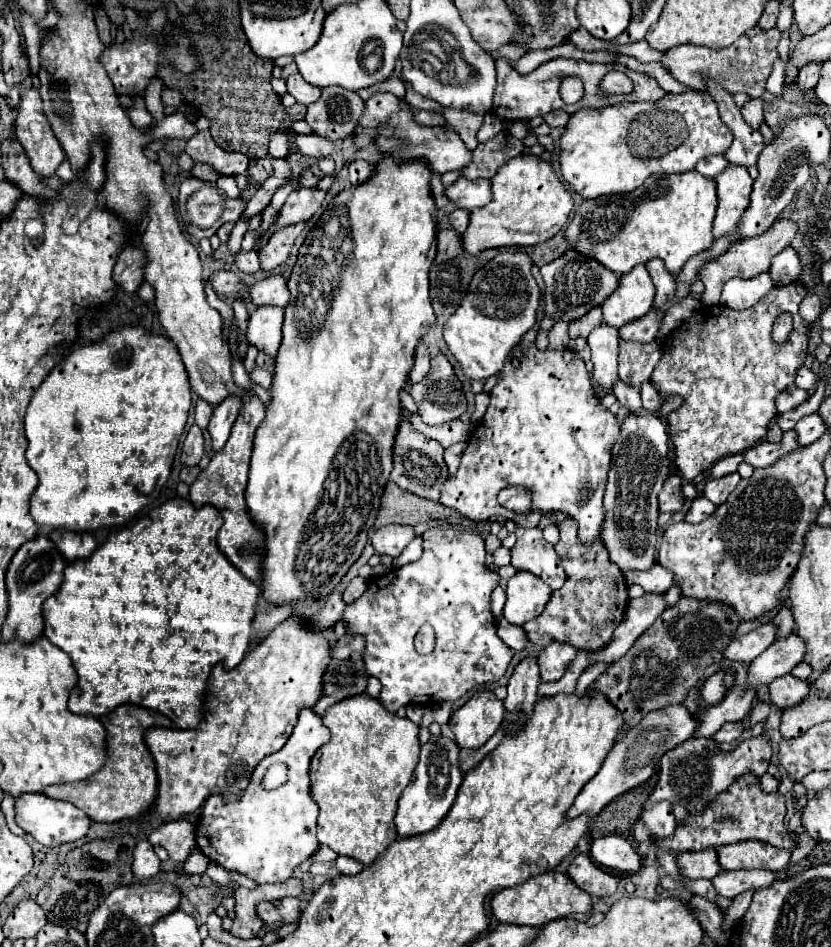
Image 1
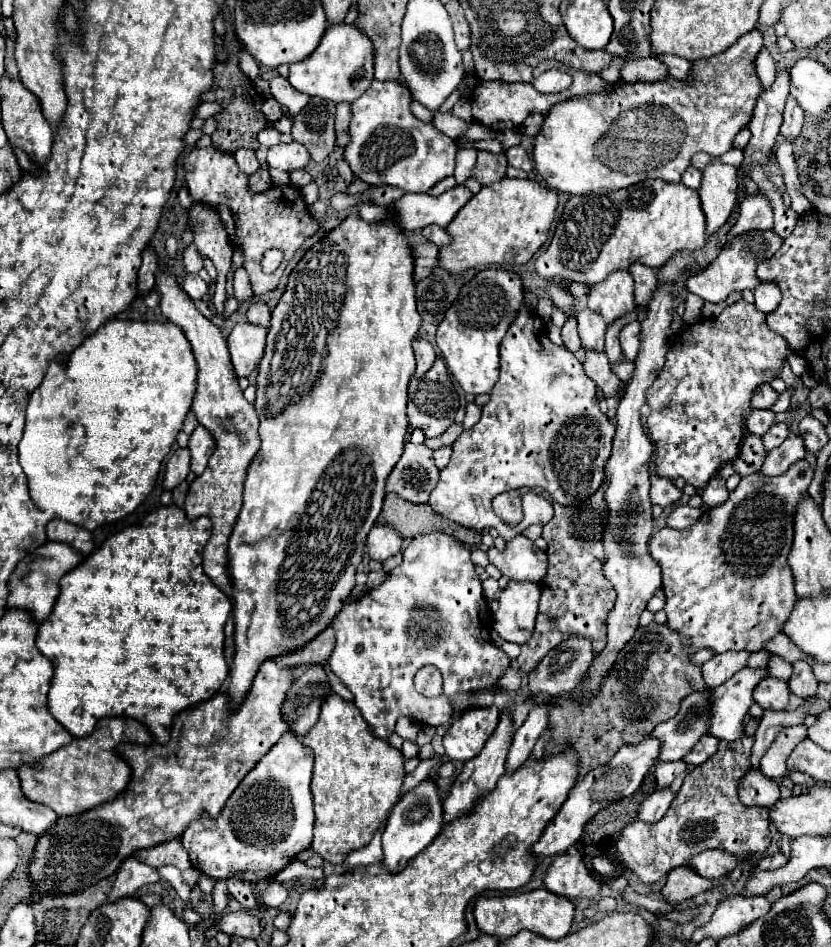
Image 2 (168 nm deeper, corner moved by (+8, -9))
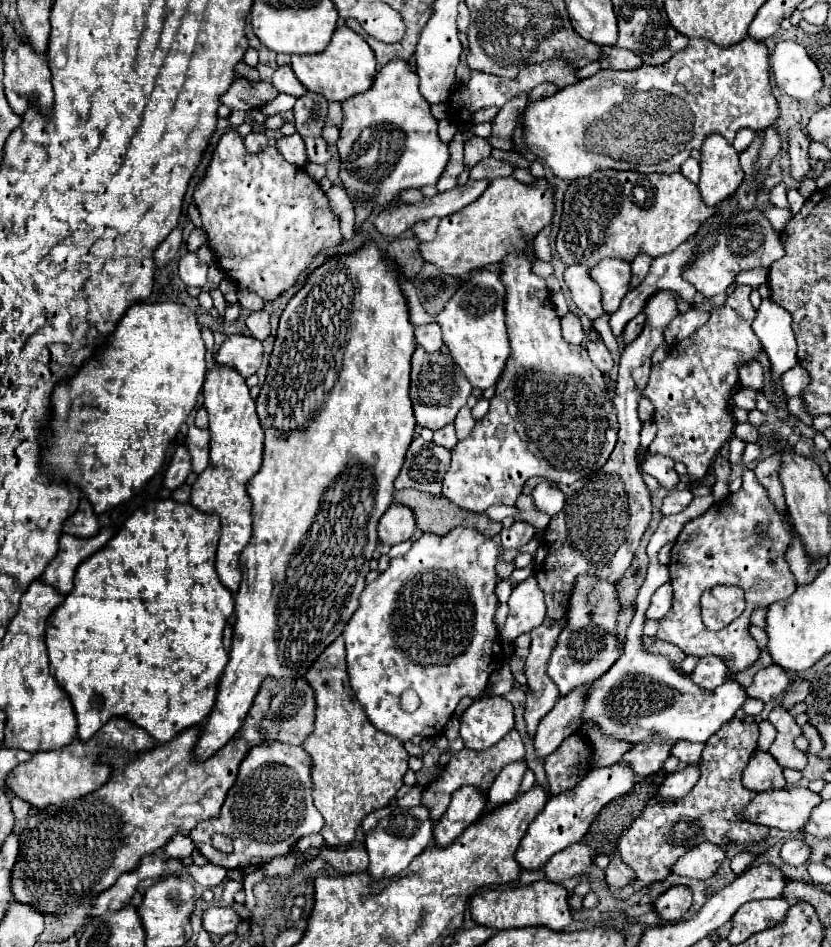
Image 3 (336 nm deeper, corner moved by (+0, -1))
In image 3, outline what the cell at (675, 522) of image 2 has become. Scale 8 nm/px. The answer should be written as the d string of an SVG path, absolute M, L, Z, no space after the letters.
M670 490L668 496L664 496L664 500L662 500L660 512L662 512L664 516L678 514L678 512L682 512L690 502L692 502L690 490Z

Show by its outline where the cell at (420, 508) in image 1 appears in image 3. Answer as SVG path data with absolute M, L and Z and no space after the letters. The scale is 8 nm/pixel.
M414 488L398 490L394 496L396 496L394 498L396 502L402 502L404 506L410 506L414 510L416 526L422 532L444 536L452 528L458 528L458 526L472 526L480 534L486 534L488 538L494 538L502 532L500 522L490 520L486 514L462 510L460 506L454 506L444 496L432 496L426 492L418 492Z

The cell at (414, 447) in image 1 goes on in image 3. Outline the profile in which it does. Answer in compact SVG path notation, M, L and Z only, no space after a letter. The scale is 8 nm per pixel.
M420 436L412 440L400 476L396 478L396 490L416 488L428 494L440 494L444 474L450 468L450 450L426 442Z

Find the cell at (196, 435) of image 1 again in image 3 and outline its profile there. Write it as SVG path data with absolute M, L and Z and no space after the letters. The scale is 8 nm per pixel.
M178 446L170 458L170 464L166 468L164 474L164 486L168 490L176 490L178 486L184 484L186 476L192 472L192 464L190 464L190 456L188 450L184 446Z

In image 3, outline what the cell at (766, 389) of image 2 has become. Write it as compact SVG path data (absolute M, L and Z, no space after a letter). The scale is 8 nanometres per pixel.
M752 360L752 362L746 362L738 368L738 380L742 386L748 386L748 388L754 388L754 390L760 390L760 386L764 384L764 370L760 366L758 360Z

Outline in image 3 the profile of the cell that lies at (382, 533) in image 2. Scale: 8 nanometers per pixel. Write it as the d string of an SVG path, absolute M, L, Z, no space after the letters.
M394 502L386 514L382 516L378 524L378 536L382 544L400 544L404 540L410 540L416 532L416 518L414 512L408 506L402 506Z

